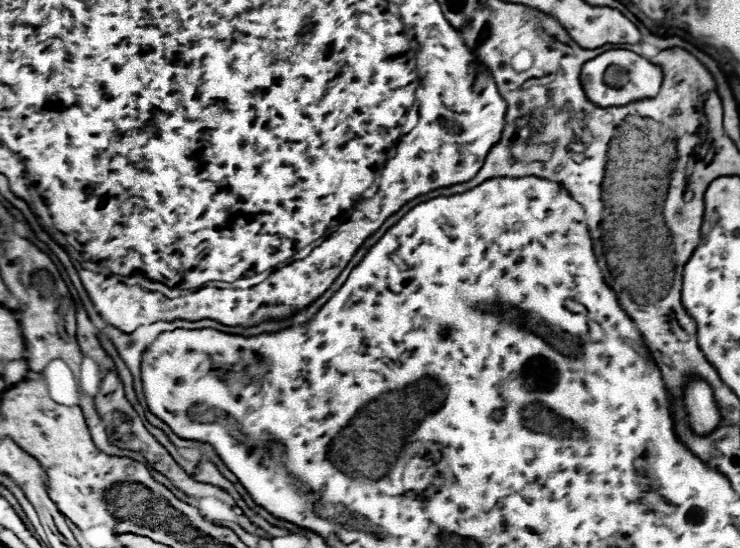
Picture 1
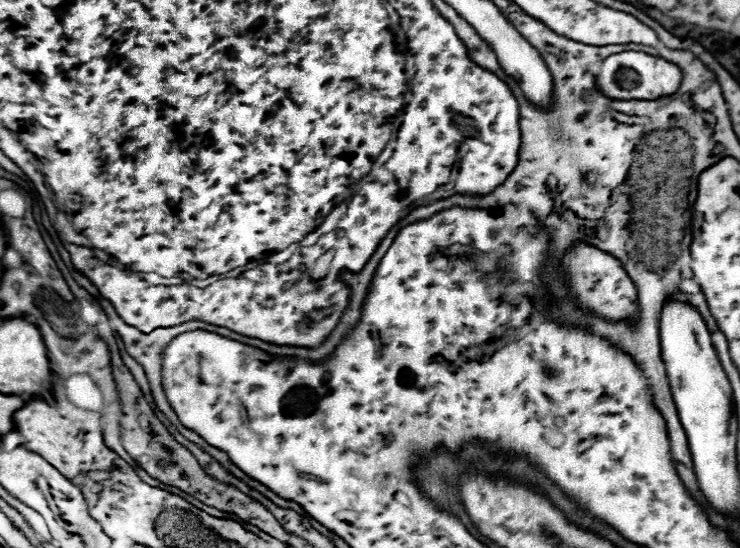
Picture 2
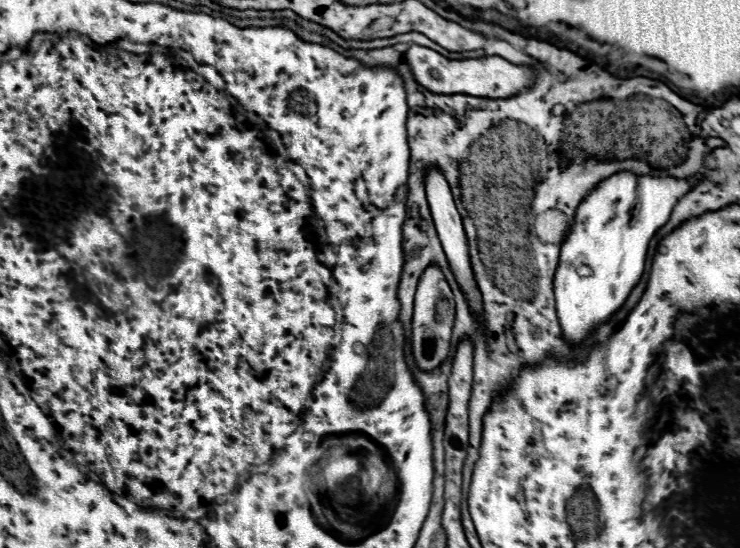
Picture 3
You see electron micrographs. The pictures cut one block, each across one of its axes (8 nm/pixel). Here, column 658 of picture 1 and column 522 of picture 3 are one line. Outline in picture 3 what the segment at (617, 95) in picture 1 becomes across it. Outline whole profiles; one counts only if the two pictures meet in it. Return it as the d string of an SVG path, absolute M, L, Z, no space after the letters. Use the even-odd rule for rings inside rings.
M410 46L404 52L404 60L412 66L414 80L436 94L470 94L482 98L508 98L526 90L534 82L534 70L512 64L500 56L484 56L470 60L448 60L438 52L424 46Z

